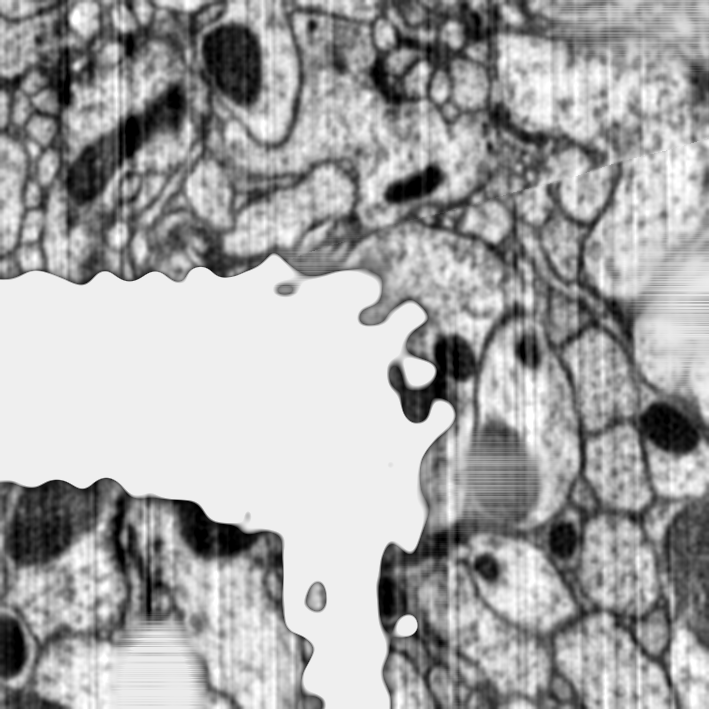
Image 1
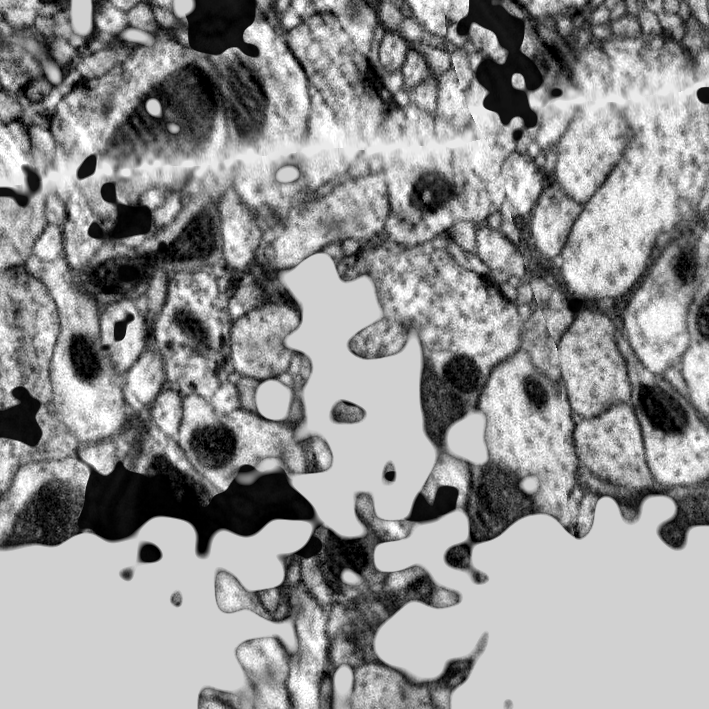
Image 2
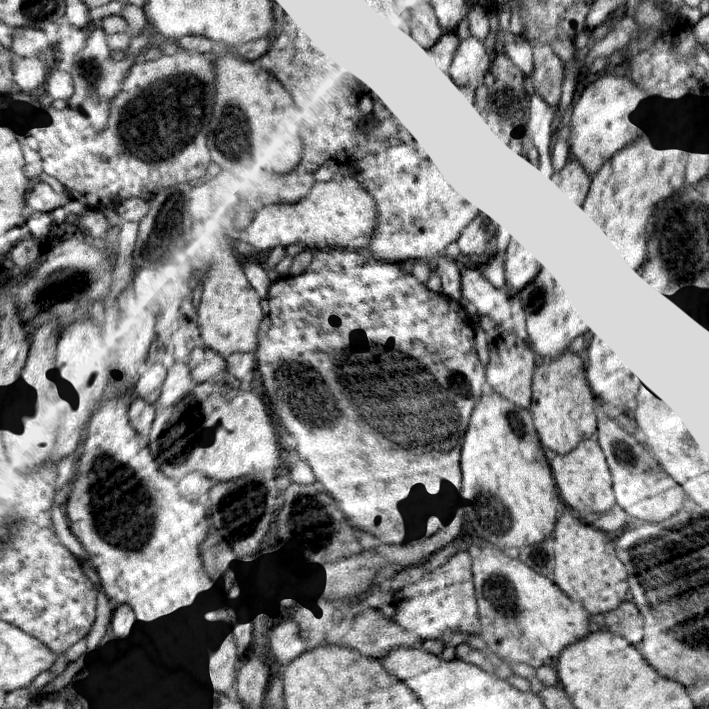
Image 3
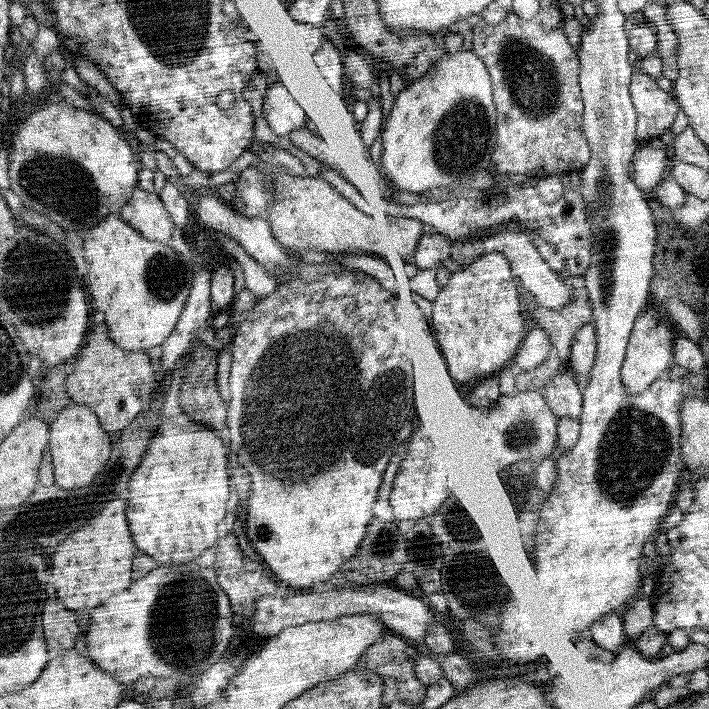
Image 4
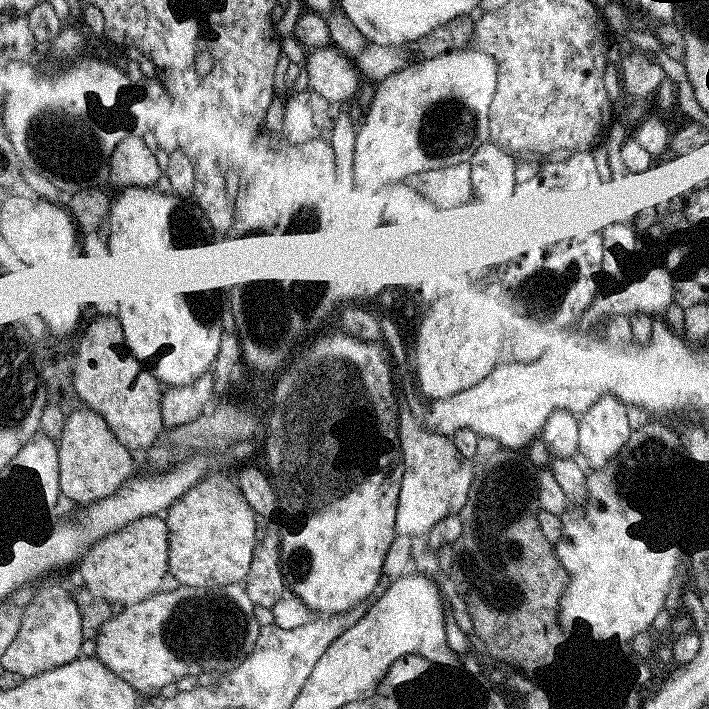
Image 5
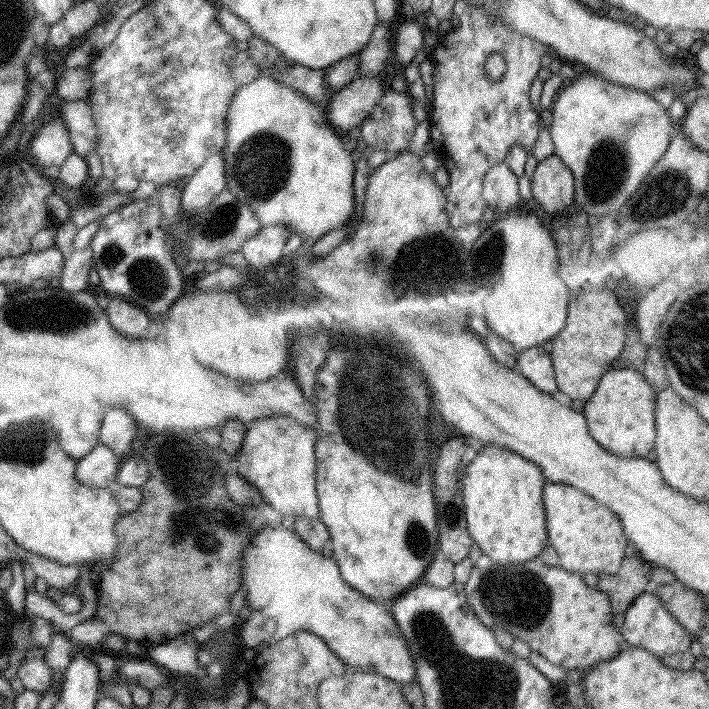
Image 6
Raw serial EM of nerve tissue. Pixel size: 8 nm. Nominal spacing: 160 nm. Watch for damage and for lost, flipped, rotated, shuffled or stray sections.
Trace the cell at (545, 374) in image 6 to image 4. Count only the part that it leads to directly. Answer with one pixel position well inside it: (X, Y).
(197, 314)

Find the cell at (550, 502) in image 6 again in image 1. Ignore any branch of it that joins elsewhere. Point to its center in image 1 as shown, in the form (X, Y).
(618, 570)

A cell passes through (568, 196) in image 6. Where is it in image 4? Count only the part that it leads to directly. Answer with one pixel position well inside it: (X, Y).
(144, 214)

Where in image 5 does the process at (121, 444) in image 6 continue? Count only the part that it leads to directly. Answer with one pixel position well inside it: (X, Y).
(559, 439)

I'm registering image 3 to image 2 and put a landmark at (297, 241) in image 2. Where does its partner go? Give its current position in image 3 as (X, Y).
(263, 227)

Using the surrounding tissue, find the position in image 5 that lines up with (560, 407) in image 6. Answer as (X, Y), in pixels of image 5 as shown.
(154, 451)

